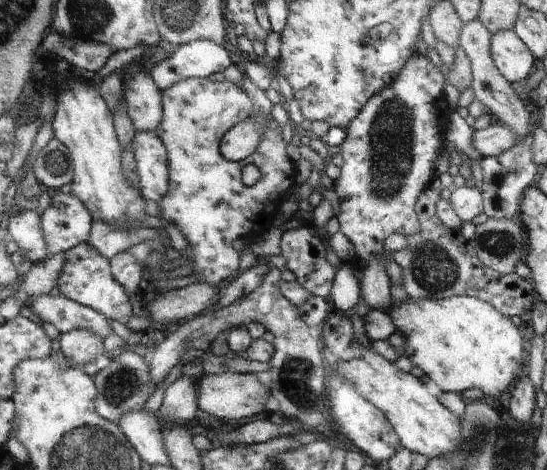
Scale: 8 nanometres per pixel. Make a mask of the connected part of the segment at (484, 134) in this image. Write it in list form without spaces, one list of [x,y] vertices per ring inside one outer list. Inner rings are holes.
[[[496,120],[484,128],[474,131],[473,147],[479,154],[485,156],[499,156],[517,145],[513,133]]]

